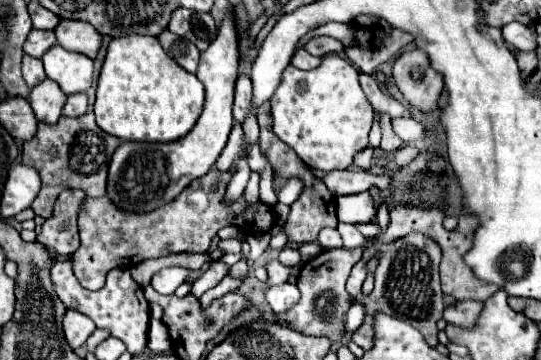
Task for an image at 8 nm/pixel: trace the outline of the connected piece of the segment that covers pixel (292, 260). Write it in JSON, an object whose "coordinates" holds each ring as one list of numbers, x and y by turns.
{"coordinates":[[285,246,279,254,279,262,283,266,297,266,301,262,301,256,299,256,299,250,293,248,293,246]]}

